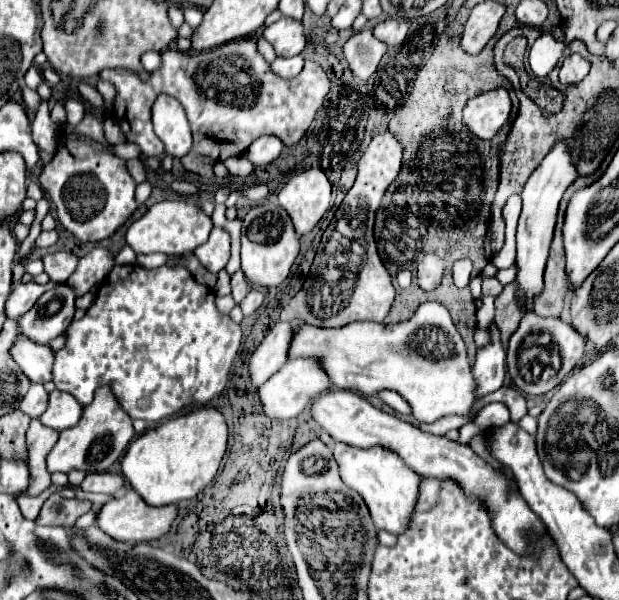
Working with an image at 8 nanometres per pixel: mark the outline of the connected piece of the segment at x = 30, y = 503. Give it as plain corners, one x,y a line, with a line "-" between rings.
52,484
47,490
36,497
22,494
16,501
23,516
29,520
35,520
42,507
42,503
44,503
45,500
57,490
58,487

